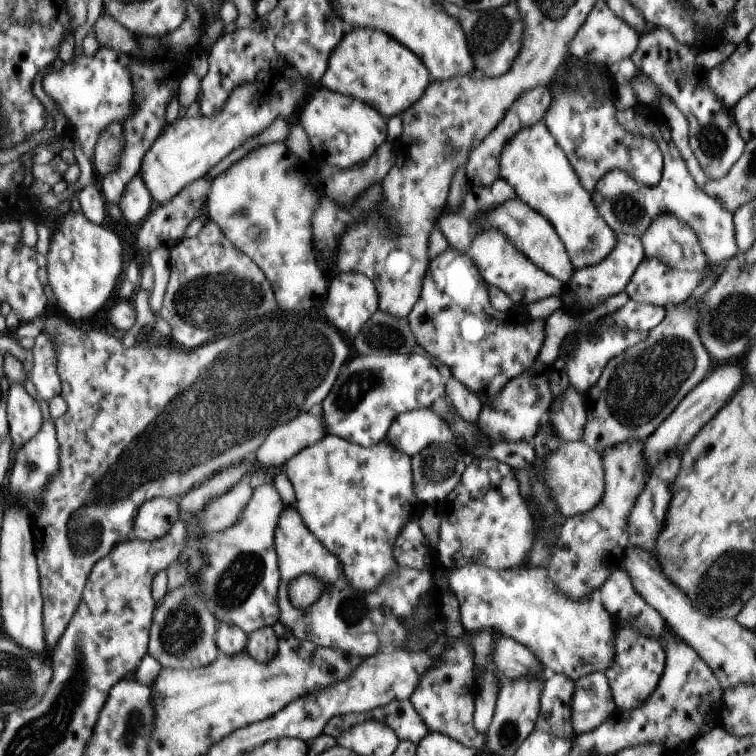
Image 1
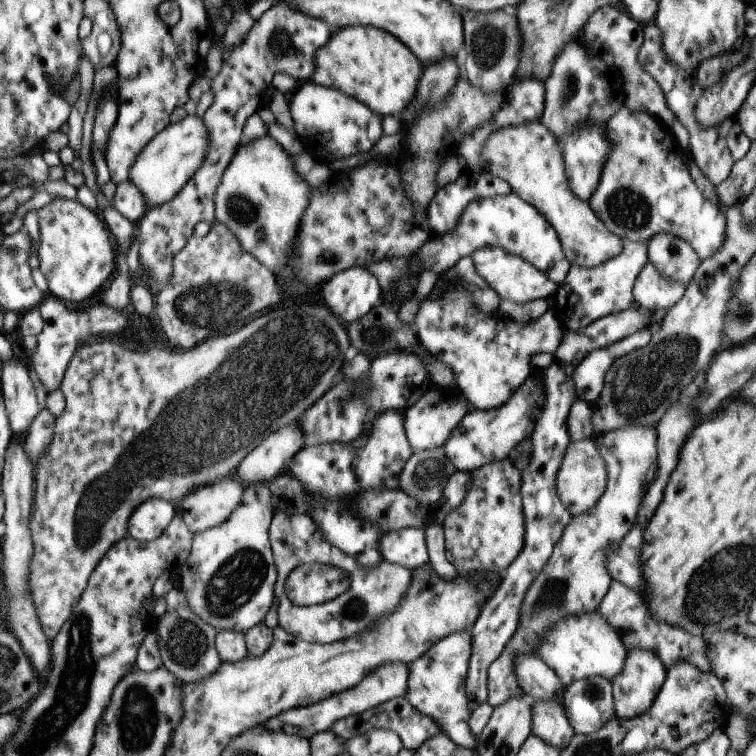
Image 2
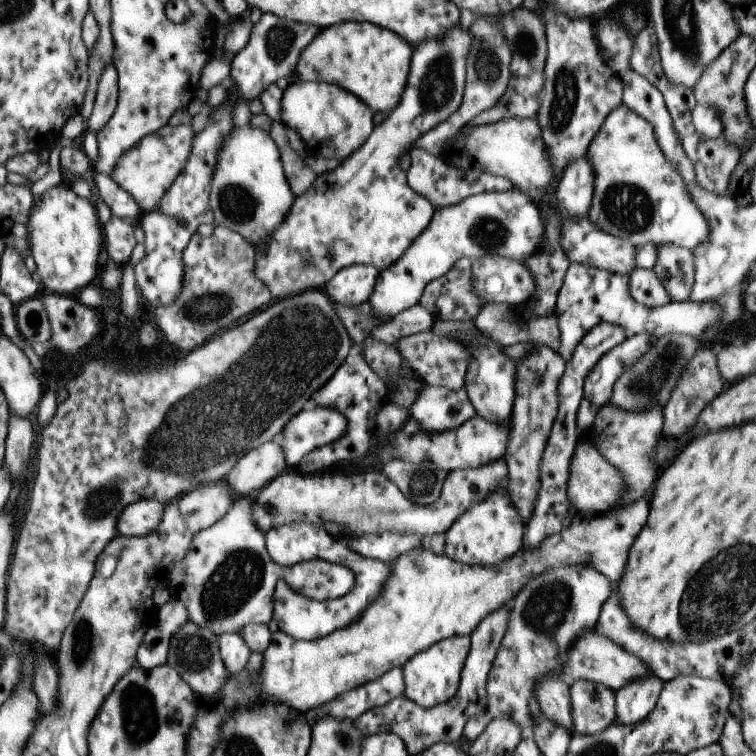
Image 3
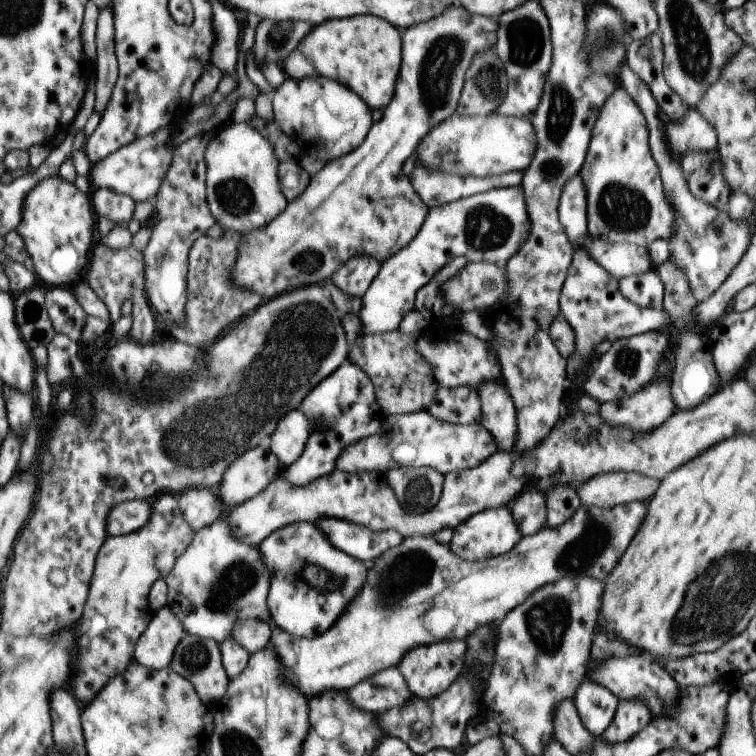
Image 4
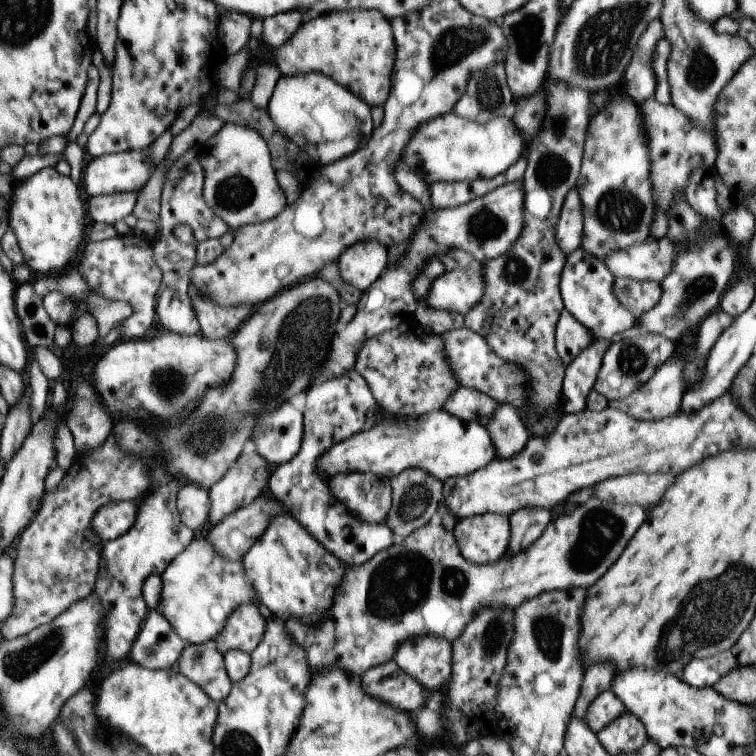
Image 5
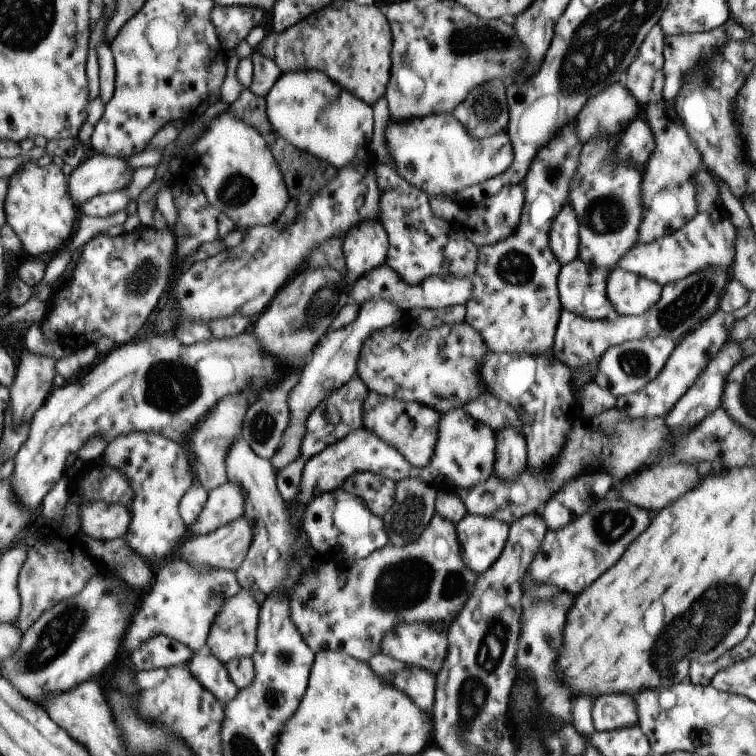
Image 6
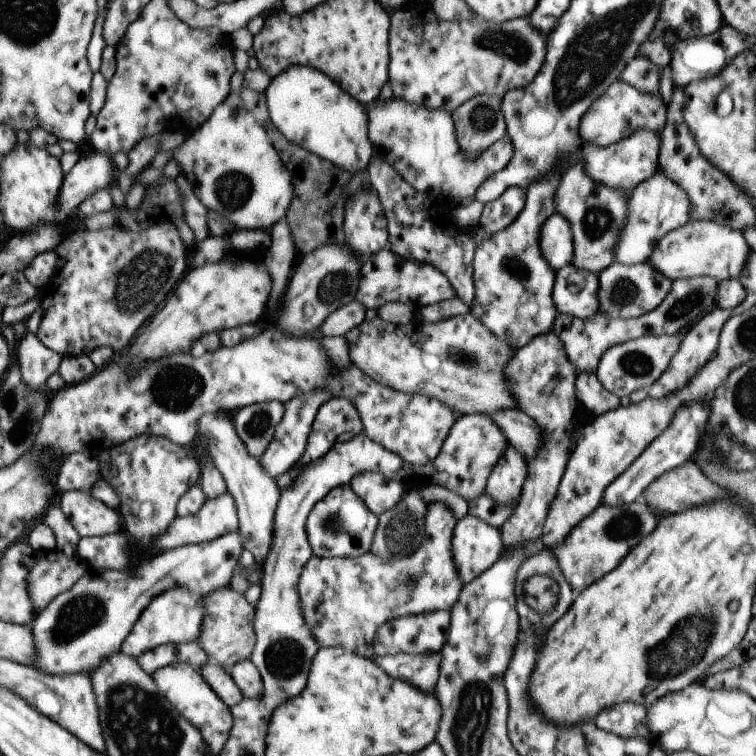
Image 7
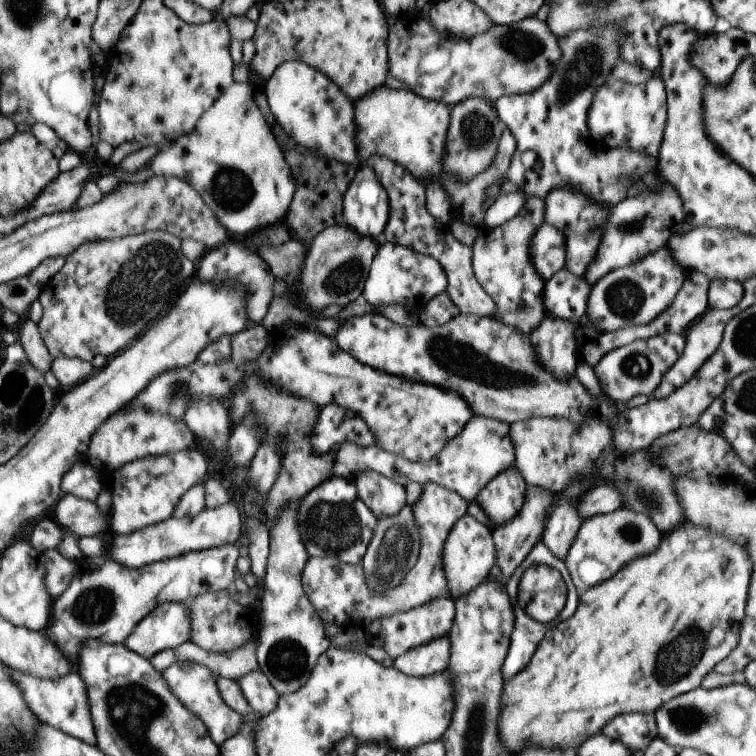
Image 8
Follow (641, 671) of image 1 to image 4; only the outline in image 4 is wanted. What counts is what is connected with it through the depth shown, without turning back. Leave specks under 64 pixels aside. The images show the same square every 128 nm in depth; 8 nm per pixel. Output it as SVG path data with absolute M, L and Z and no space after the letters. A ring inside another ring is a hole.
M619 700L611 724L603 731L600 738L607 744L617 744L629 740L633 734L643 730L651 720L649 706L637 700Z

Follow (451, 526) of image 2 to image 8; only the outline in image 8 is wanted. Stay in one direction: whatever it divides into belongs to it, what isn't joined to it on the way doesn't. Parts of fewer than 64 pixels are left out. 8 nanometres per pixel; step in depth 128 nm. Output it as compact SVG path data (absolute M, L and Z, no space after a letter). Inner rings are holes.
M467 513L461 516L447 533L441 547L440 562L449 596L453 600L462 597L482 583L494 566L495 555L491 528L480 524Z

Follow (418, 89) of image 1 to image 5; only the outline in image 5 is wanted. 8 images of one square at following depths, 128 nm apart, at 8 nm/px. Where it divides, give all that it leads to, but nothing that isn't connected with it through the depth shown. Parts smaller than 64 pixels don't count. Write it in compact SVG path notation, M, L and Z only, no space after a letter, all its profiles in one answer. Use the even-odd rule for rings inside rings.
M343 10L343 12L323 14L317 18L313 16L305 18L295 32L292 32L292 35L281 43L281 46L271 48L270 60L278 68L280 74L286 77L310 72L324 74L347 90L351 90L351 94L371 108L383 106L389 94L394 54L392 30L377 10Z

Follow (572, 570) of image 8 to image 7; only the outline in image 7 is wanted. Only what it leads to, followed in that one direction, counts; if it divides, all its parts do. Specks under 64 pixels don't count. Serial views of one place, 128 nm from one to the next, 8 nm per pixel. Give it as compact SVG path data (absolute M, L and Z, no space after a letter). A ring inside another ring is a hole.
M641 496L633 502L614 507L599 505L571 529L563 542L550 548L570 589L575 592L573 596L611 572L629 552L629 548L639 544L655 528L655 516L659 514L653 514Z

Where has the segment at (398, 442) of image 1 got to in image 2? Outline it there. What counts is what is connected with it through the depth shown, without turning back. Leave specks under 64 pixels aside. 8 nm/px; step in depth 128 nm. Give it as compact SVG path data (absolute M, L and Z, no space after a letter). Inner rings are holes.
M432 385L404 412L403 430L411 450L415 452L441 447L450 432L469 412L468 404L469 402L458 388Z

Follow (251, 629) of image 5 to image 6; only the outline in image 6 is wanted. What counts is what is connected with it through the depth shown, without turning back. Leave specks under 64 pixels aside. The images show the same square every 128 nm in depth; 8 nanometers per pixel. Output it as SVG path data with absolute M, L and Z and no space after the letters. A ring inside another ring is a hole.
M241 587L237 593L222 602L210 624L205 644L211 656L220 663L228 663L231 659L250 657L256 647L256 624L258 621L258 602L255 602L252 591Z

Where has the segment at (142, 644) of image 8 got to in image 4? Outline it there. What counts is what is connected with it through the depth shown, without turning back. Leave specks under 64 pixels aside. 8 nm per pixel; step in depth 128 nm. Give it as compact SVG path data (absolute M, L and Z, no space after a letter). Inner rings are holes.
M224 515L194 532L191 543L163 580L168 587L166 606L179 618L186 634L210 639L219 645L230 637L235 622L269 620L267 592L271 572L263 566L257 546L238 538Z

